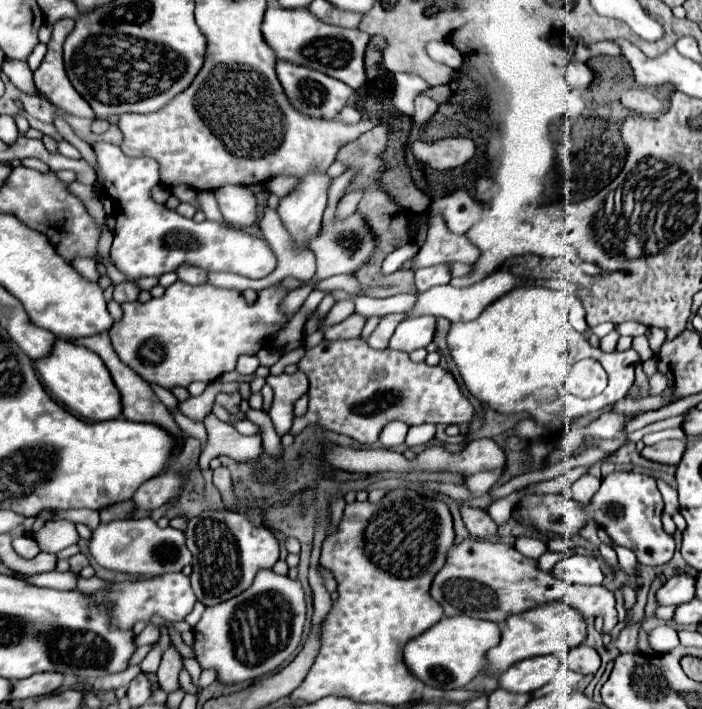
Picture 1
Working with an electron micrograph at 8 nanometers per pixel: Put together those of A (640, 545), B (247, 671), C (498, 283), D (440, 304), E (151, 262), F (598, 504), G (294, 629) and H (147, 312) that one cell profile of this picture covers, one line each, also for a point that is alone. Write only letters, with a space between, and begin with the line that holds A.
A F
B G
C D
E
H

